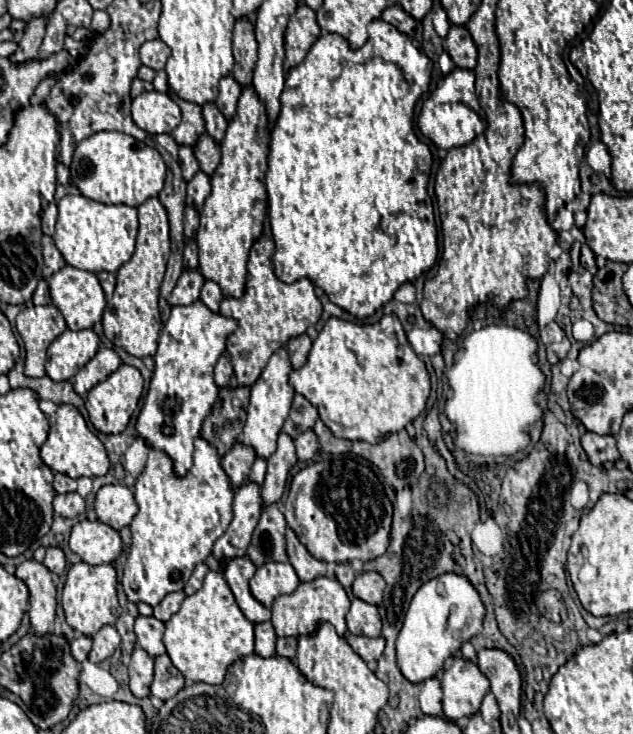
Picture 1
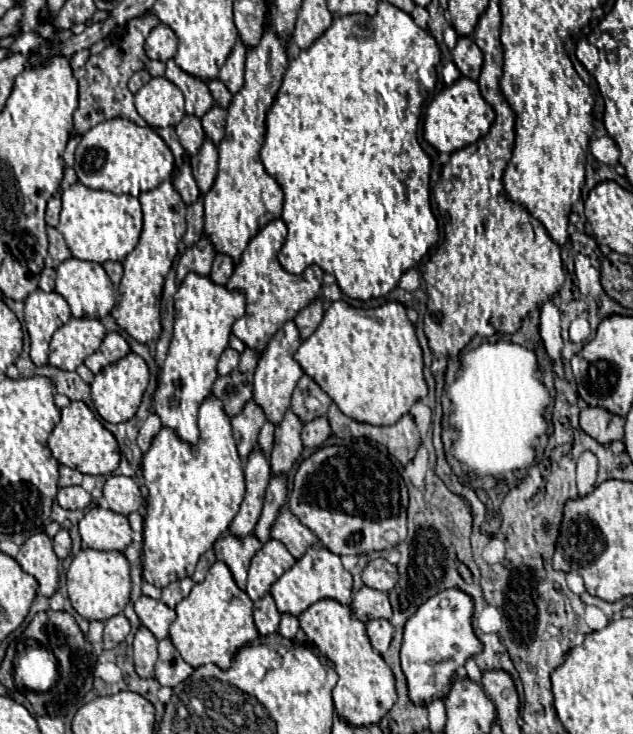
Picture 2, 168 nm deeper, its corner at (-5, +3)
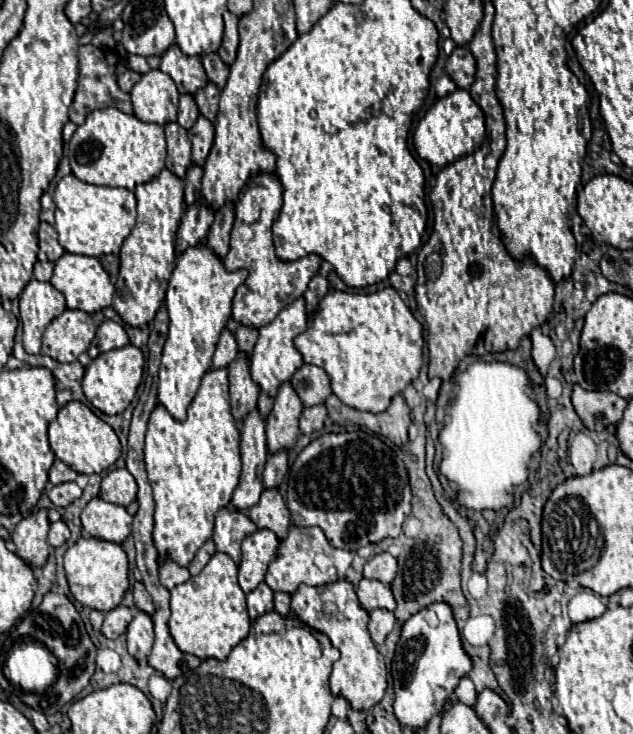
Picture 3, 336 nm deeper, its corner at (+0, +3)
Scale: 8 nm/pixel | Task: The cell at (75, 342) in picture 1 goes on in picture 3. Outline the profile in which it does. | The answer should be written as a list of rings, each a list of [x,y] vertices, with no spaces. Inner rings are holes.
[[[65,309],[59,317],[55,317],[45,333],[41,353],[57,359],[61,363],[73,363],[77,357],[87,351],[97,331],[97,319],[85,311]]]

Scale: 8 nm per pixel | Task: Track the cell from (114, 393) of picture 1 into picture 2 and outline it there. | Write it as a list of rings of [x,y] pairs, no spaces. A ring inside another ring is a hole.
[[[128,353],[118,363],[104,367],[92,381],[92,401],[98,415],[108,423],[124,423],[136,415],[136,409],[142,401],[142,395],[148,387],[148,365],[136,353]]]

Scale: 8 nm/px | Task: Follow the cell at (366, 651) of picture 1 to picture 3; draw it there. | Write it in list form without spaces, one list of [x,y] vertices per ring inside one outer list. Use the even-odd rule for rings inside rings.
[[[373,609],[371,611],[369,633],[377,645],[385,641],[385,637],[391,633],[393,625],[395,625],[395,615],[391,611],[385,611],[385,609]]]

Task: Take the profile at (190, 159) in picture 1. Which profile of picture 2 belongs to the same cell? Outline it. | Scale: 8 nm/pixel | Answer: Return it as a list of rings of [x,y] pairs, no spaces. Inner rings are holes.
[[[184,115],[184,119],[176,125],[176,133],[180,137],[180,143],[182,143],[184,151],[190,157],[194,157],[200,151],[204,139],[206,139],[206,135],[202,131],[202,125],[200,125],[200,119],[192,117],[192,115]]]

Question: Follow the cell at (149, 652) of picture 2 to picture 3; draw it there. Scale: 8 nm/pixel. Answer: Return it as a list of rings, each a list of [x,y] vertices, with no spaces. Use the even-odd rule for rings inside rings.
[[[135,611],[135,617],[127,627],[127,647],[139,663],[147,661],[147,655],[153,647],[153,621],[145,611]]]

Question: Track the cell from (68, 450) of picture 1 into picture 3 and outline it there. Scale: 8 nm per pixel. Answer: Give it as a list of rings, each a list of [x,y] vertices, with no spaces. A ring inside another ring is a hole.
[[[69,401],[59,409],[57,419],[49,425],[49,445],[57,459],[67,463],[73,471],[85,475],[107,471],[121,455],[121,445],[111,425],[107,425],[87,405],[79,401]]]

